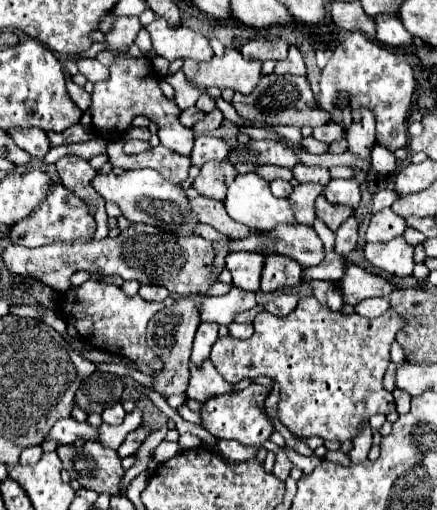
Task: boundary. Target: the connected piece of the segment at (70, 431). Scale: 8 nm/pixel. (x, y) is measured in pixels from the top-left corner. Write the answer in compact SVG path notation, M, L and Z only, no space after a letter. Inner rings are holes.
M66 418L66 420L56 422L56 426L48 432L46 438L58 440L62 444L72 444L78 438L82 438L82 440L98 440L98 436L100 436L100 432L98 432L96 426L90 426L88 422L76 422L74 418Z

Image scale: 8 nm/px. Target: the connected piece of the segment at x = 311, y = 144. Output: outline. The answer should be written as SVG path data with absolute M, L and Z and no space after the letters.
M312 136L302 138L302 146L304 146L308 152L312 152L312 154L324 154L324 152L328 152L328 146L322 144L322 142L318 142L318 140L314 140Z

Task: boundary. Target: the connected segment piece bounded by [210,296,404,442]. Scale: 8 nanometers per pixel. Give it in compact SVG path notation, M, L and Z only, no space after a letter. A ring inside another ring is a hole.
M314 296L300 298L296 310L288 316L274 316L270 312L260 312L254 320L254 334L250 340L238 340L234 336L218 338L212 346L210 360L216 370L226 378L226 382L236 384L244 378L268 376L280 386L278 418L296 436L310 438L320 436L324 440L354 440L360 422L374 414L388 414L396 410L392 392L384 390L384 374L390 364L390 344L396 332L402 328L404 318L394 310L388 310L380 318L364 318L360 314L332 312L326 304L318 302Z

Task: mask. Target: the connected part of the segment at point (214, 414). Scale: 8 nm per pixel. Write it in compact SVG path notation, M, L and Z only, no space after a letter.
M250 384L240 392L230 392L218 398L210 398L208 402L204 402L200 410L202 426L218 440L236 440L242 446L262 446L274 432L274 426L264 412L264 402L268 394L270 390L266 386Z

